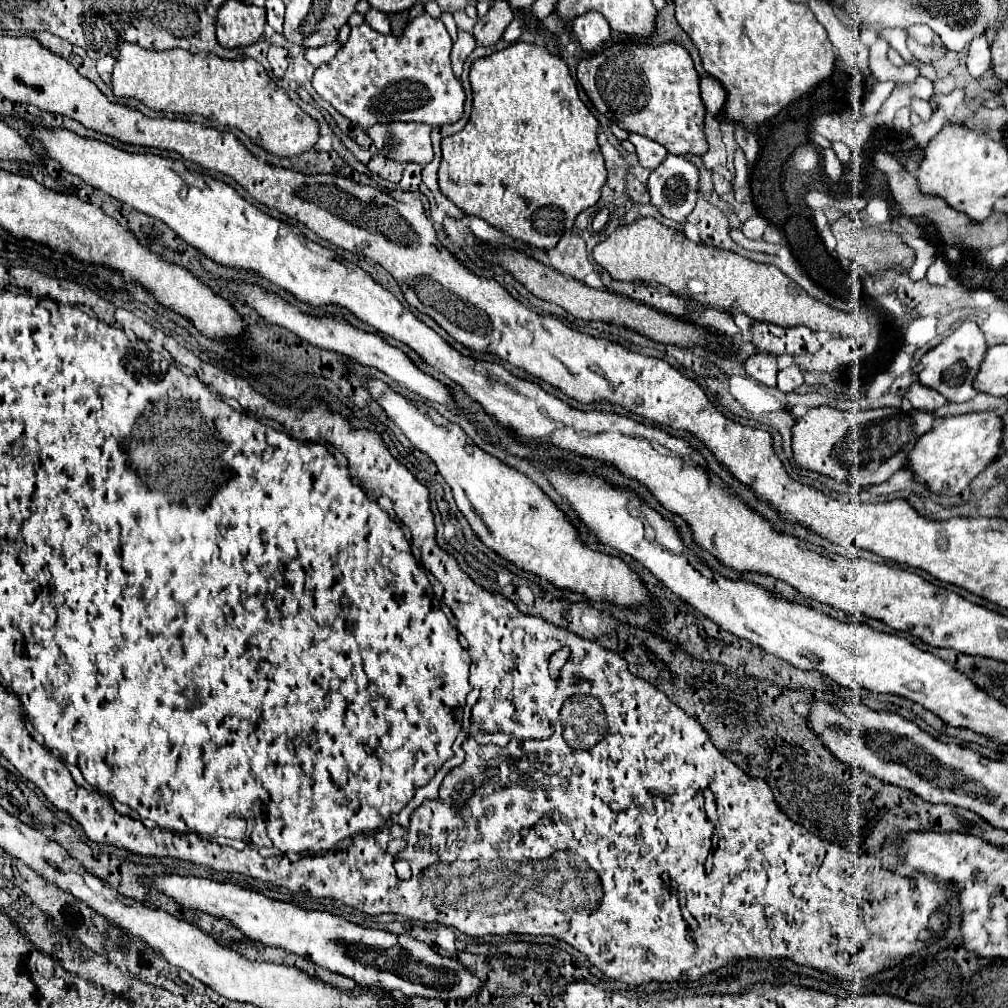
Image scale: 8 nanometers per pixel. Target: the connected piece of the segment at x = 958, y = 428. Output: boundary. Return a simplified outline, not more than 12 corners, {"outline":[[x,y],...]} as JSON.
{"outline":[[995,412],[941,418],[907,456],[935,494],[961,494],[999,454]]}

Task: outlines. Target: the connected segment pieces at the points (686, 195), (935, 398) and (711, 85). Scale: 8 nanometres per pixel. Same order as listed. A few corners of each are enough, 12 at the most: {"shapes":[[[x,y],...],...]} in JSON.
{"shapes":[[[669,154],[647,180],[651,204],[683,222],[699,170]],[[919,384],[905,398],[915,410],[933,412],[947,404],[945,396]],[[713,76],[701,78],[701,98],[707,112],[717,116],[727,92]]]}

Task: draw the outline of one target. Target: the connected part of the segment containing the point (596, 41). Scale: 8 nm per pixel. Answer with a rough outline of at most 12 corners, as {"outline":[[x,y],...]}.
{"outline":[[587,12],[573,24],[585,54],[609,40],[609,24],[599,12]]}

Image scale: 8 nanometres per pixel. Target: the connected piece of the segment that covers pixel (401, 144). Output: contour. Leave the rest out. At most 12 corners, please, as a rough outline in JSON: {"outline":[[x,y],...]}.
{"outline":[[375,124],[369,138],[395,162],[429,164],[431,126]]}

